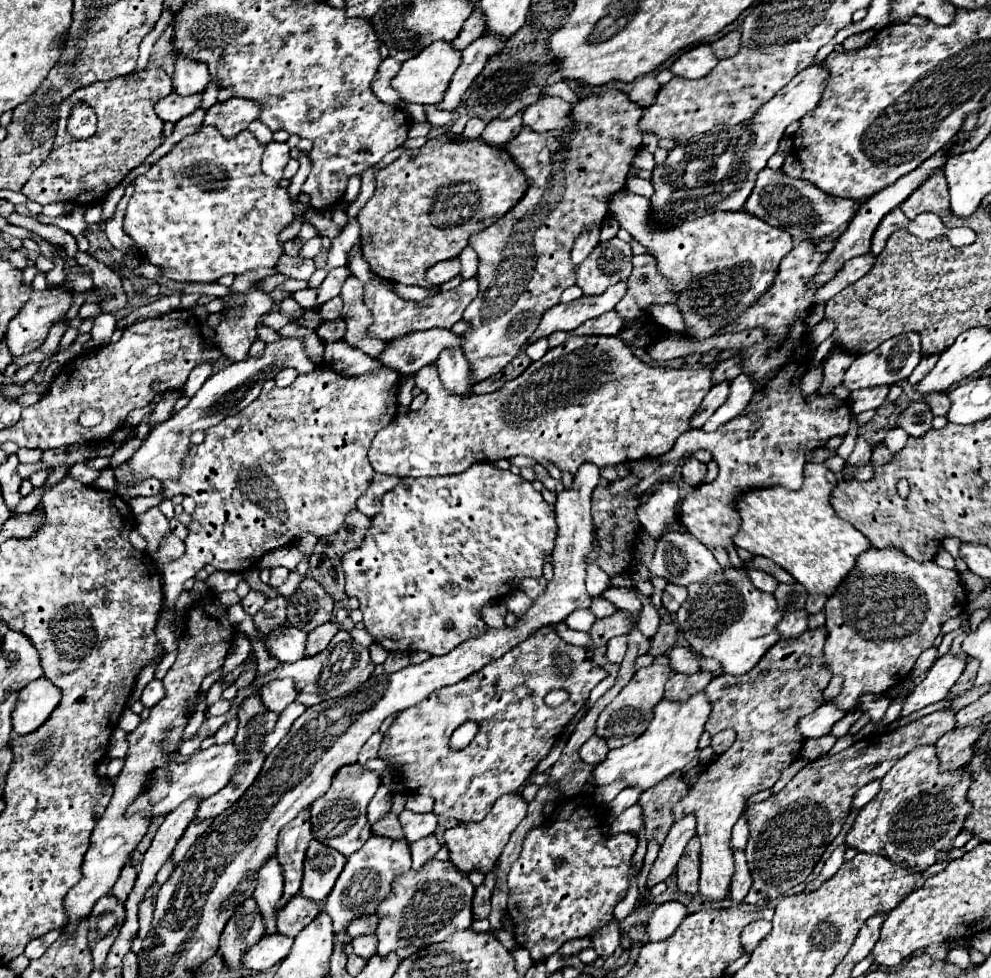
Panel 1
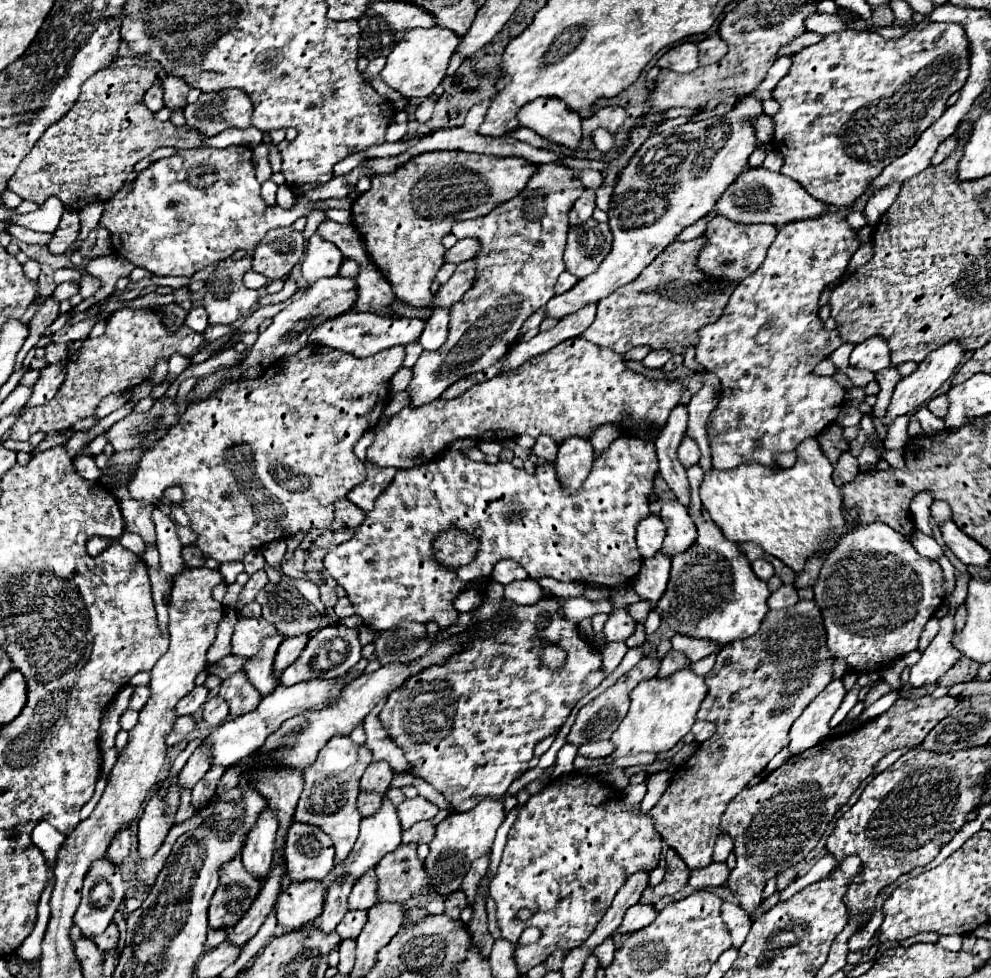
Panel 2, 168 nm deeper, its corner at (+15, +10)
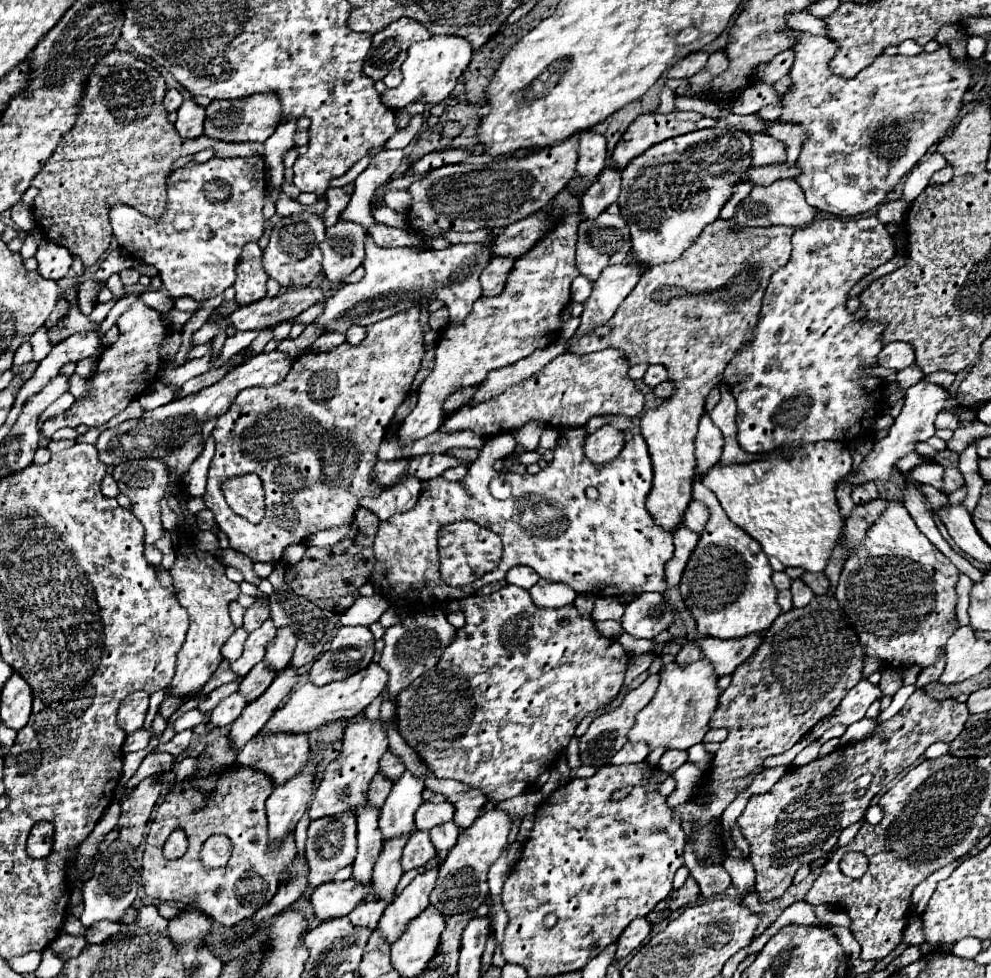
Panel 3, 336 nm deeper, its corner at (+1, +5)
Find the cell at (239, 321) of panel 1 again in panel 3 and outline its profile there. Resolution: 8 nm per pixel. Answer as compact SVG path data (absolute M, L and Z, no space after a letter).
M257 243L245 245L239 265L237 265L237 279L235 287L235 301L237 305L251 305L265 297L265 281L269 275L263 271L261 263L261 249Z

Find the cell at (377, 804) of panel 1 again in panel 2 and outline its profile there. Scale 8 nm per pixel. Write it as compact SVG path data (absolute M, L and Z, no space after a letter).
M371 762L361 778L361 790L369 792L385 792L393 780L393 770L385 762Z

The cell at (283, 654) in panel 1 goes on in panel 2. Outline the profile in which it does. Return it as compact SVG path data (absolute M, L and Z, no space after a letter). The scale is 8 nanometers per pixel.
M239 618L233 638L231 638L231 654L239 658L249 658L257 654L261 640L277 632L271 624L265 624L263 618Z

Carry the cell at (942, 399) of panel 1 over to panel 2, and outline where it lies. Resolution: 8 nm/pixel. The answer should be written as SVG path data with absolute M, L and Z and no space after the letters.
M941 394L941 396L935 396L933 400L929 400L927 408L937 416L937 418L945 418L947 416L947 410L949 410L949 402L947 402L947 396Z

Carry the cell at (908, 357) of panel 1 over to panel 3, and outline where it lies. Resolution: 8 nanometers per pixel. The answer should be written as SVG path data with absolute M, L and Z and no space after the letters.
M887 343L881 349L881 353L877 355L877 365L895 369L895 371L901 371L901 369L913 365L913 361L915 361L913 347L907 343Z

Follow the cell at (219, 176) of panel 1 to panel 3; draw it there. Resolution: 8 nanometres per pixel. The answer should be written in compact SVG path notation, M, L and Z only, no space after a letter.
M261 155L237 157L237 159L209 159L205 163L187 163L185 167L171 173L167 183L167 205L159 219L143 217L133 207L111 207L111 227L113 235L123 251L127 251L135 261L153 265L171 297L189 295L197 301L217 297L227 287L235 283L235 267L241 251L247 243L255 243L263 237L263 205L265 205L265 161Z

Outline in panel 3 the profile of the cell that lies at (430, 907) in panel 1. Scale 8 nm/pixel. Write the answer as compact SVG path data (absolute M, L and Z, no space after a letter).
M415 831L415 835L409 839L409 843L403 849L401 867L407 873L415 867L425 865L433 855L435 855L435 847L429 841L429 833L427 831Z

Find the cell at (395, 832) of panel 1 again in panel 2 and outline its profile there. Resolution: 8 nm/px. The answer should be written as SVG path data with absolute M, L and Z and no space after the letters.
M359 792L357 798L357 808L361 812L361 816L371 816L371 812L377 812L377 808L381 806L381 794L377 792Z

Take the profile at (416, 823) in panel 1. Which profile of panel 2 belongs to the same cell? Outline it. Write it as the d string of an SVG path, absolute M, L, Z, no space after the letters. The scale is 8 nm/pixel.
M415 796L415 798L405 800L405 802L401 802L397 806L397 814L399 814L399 820L401 820L401 828L403 830L411 828L415 822L431 820L437 812L439 812L439 808L435 804L431 804L423 796Z

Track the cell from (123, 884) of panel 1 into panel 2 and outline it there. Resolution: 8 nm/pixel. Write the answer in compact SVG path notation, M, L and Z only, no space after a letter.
M123 826L117 836L113 838L113 842L109 844L109 860L113 860L113 864L121 864L123 858L129 854L129 826Z

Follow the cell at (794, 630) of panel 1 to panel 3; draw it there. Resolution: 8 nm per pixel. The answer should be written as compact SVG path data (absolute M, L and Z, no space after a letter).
M801 579L791 581L791 593L793 593L793 607L799 607L799 609L805 607L815 595Z

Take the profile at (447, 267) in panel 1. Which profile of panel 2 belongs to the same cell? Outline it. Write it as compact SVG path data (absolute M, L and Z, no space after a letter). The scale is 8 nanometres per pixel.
M463 238L453 248L449 248L445 252L445 260L451 262L451 264L461 264L461 262L477 256L479 248L481 246L479 246L479 240L477 238Z

